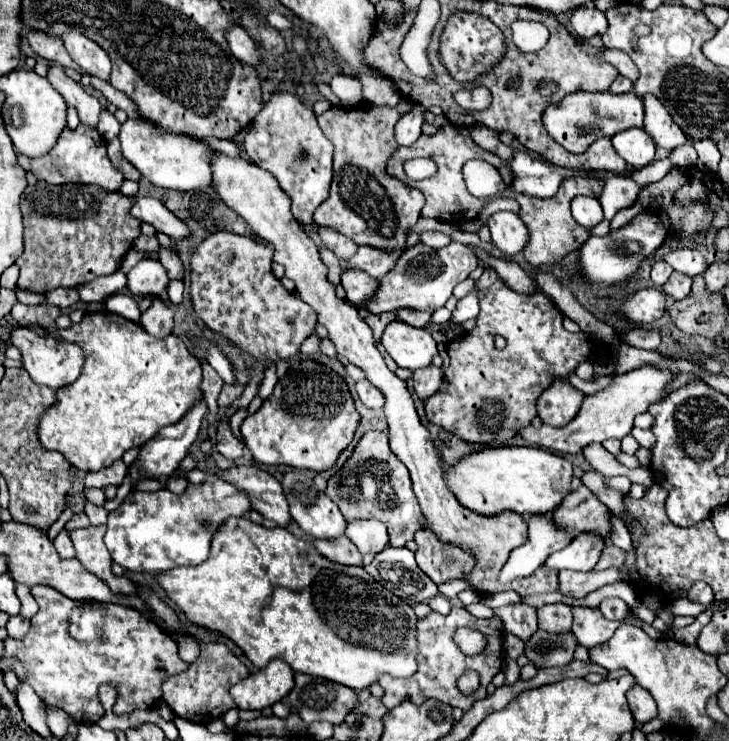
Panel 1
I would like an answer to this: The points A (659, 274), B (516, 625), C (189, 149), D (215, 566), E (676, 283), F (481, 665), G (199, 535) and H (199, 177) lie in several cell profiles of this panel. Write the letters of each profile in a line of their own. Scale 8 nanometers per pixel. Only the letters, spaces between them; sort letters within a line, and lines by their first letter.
A
B
C H
D
E
F
G

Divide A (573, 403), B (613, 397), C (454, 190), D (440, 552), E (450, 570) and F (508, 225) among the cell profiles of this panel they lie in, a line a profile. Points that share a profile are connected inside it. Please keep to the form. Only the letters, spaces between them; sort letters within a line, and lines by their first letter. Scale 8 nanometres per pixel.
A
B
C
D E
F

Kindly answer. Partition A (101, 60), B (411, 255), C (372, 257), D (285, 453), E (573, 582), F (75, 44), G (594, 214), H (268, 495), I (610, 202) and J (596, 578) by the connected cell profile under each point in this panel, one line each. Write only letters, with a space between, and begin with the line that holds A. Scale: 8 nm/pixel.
A F
B
C
D
E J
G
H
I

